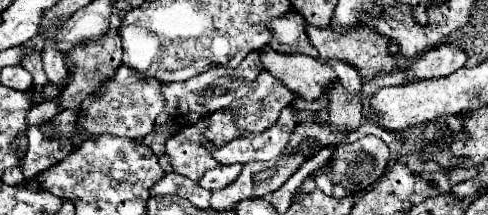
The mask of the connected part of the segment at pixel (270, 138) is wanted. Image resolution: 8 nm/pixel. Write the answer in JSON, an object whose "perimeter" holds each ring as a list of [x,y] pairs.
{"perimeter":[[[288,106],[284,108],[284,112],[280,114],[280,118],[276,120],[276,124],[272,124],[270,128],[266,128],[260,134],[252,134],[252,136],[240,136],[240,140],[236,140],[236,144],[228,144],[222,146],[214,152],[214,158],[222,164],[248,164],[254,160],[276,160],[288,146],[290,134],[296,128],[296,108]]]}

